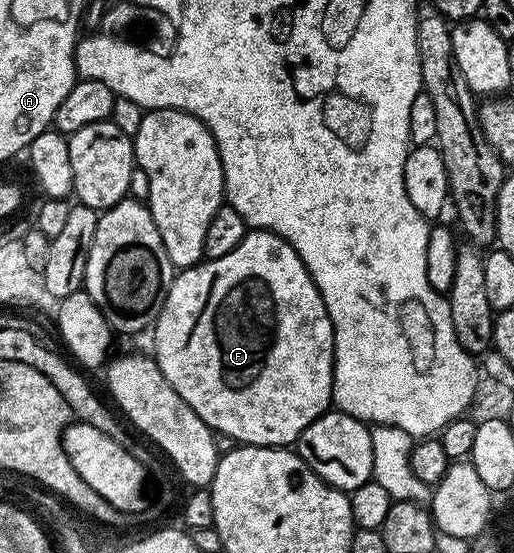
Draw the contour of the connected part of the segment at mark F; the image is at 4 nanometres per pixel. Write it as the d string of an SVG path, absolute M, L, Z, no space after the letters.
M260 230L246 231L243 242L231 250L231 254L223 254L223 258L198 262L191 268L182 268L174 275L173 285L167 294L161 313L152 325L152 355L161 367L161 373L171 382L171 386L199 414L199 418L214 433L229 436L238 445L255 444L259 448L284 448L296 445L299 434L315 422L325 412L330 411L333 404L333 323L327 314L327 306L311 278L311 274L298 258L296 250L283 238L273 232Z

